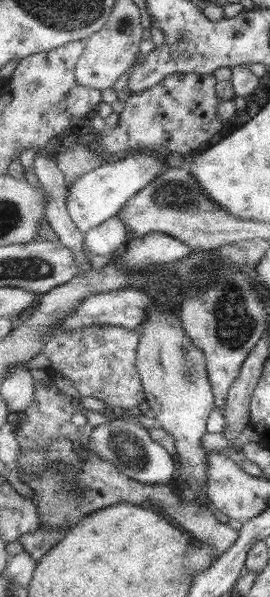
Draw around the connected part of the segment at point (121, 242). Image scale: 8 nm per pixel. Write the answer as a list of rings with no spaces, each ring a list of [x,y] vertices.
[[[114,216],[104,224],[87,232],[85,244],[91,253],[112,259],[113,252],[117,252],[128,242],[127,225],[121,217]]]

